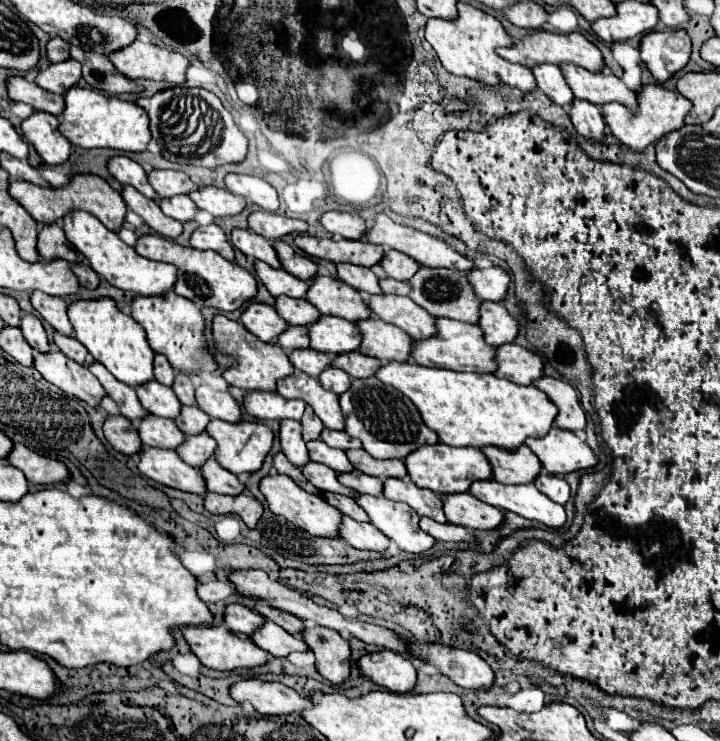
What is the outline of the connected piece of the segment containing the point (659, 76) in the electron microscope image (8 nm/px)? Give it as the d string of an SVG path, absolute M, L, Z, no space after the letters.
M652 31L640 41L640 57L658 83L666 83L690 61L690 37L686 31Z

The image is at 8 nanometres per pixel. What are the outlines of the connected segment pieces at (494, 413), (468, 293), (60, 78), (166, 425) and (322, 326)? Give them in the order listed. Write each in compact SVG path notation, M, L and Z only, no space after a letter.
M390 361L374 375L382 383L404 393L438 439L454 447L480 449L484 445L496 445L502 449L516 449L526 437L546 435L556 417L554 403L534 385L516 385L490 373L458 373L424 367L414 361Z
M420 267L416 275L408 281L396 281L396 279L380 279L380 289L382 293L394 293L394 295L406 295L410 297L416 305L424 307L430 315L434 317L448 317L464 323L476 323L478 319L478 307L480 299L472 295L472 287L468 285L464 273L452 271L452 269L428 269Z
M66 59L66 63L54 63L46 69L40 69L36 75L36 83L50 93L64 93L68 87L76 85L82 77L80 63L74 59Z
M152 413L140 419L138 435L144 445L160 449L176 449L184 441L184 433L174 425L172 419L156 417Z
M320 315L314 323L308 327L310 347L322 353L348 353L356 351L360 345L360 333L358 327L352 321L332 317L332 315Z

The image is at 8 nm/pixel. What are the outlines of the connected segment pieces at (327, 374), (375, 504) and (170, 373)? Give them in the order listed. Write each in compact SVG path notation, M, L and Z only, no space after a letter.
M328 367L326 371L322 371L322 373L318 375L318 383L320 383L324 389L340 395L342 391L346 391L346 389L350 387L350 377L348 377L342 369Z
M358 495L356 503L368 513L370 523L376 525L402 551L422 553L436 543L436 539L418 527L420 517L406 503L396 503L372 495Z
M162 353L154 355L154 377L156 377L156 381L160 381L164 385L172 385L172 381L174 381L174 369Z

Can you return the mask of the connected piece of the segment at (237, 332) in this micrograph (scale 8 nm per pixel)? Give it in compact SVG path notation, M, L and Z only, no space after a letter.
M222 313L214 315L212 319L212 337L218 353L236 359L236 363L222 373L226 383L232 387L240 387L246 391L276 391L276 381L282 379L284 375L292 375L294 371L292 363L288 361L288 355L280 345L262 343L260 339L256 339L256 335L252 335L246 327L242 327L242 323L230 321Z

